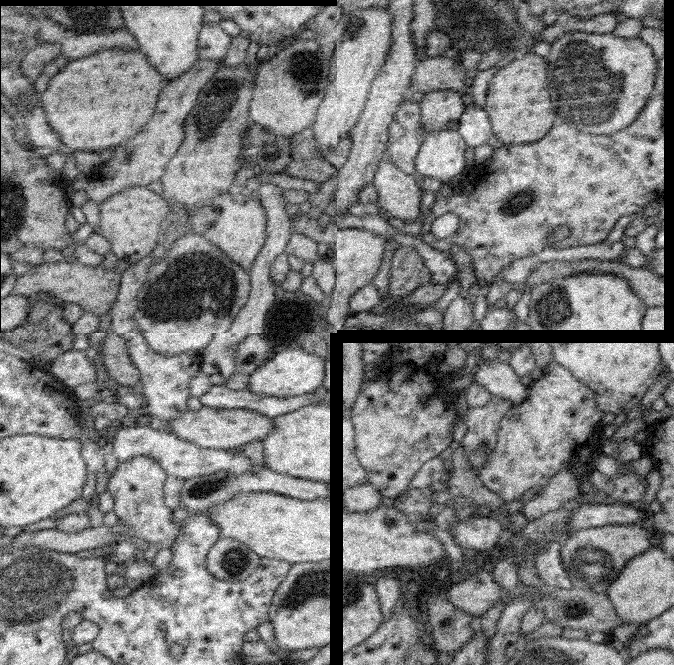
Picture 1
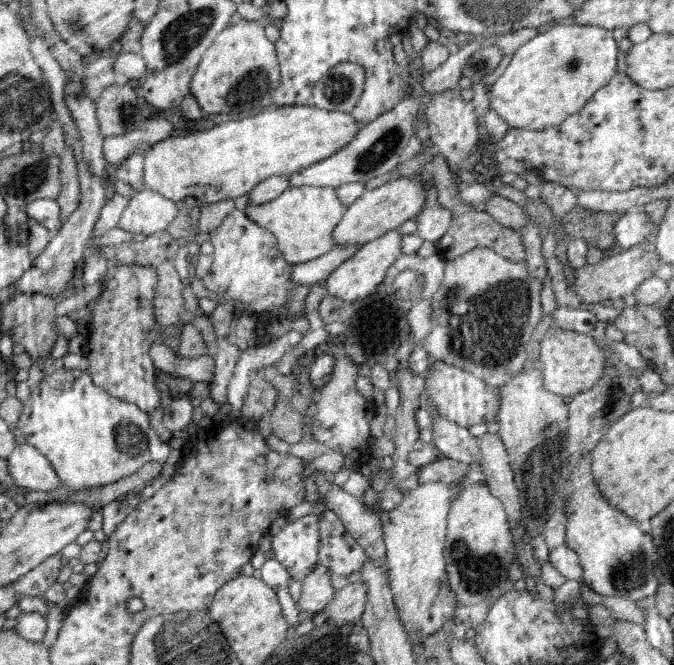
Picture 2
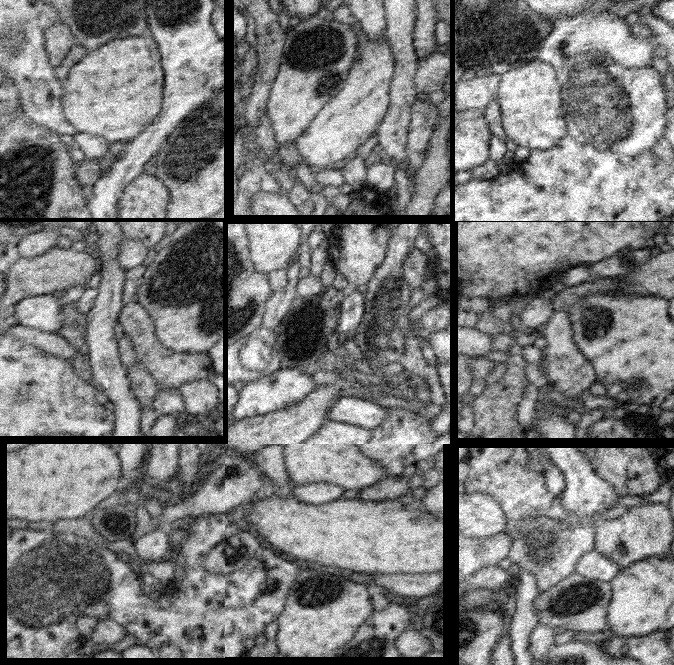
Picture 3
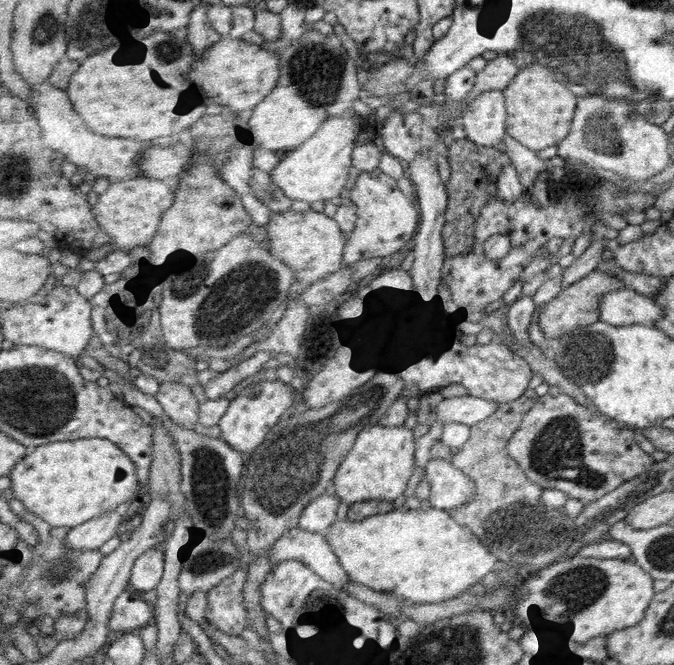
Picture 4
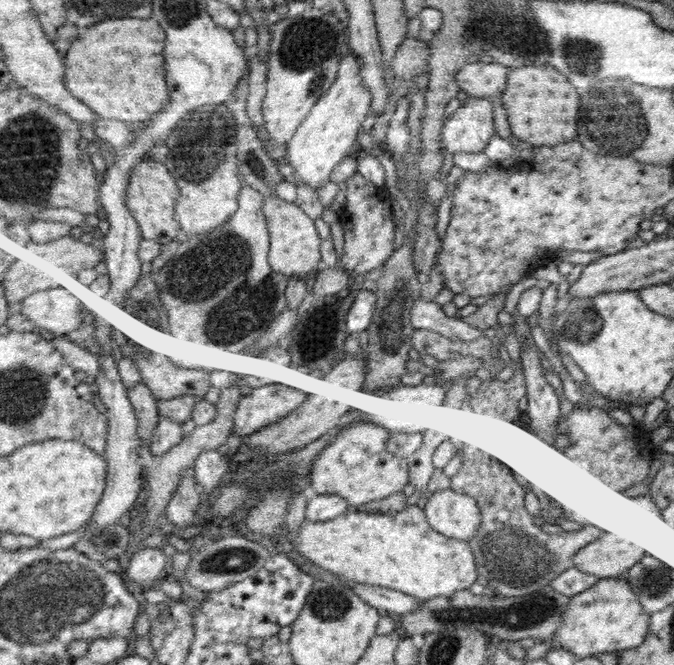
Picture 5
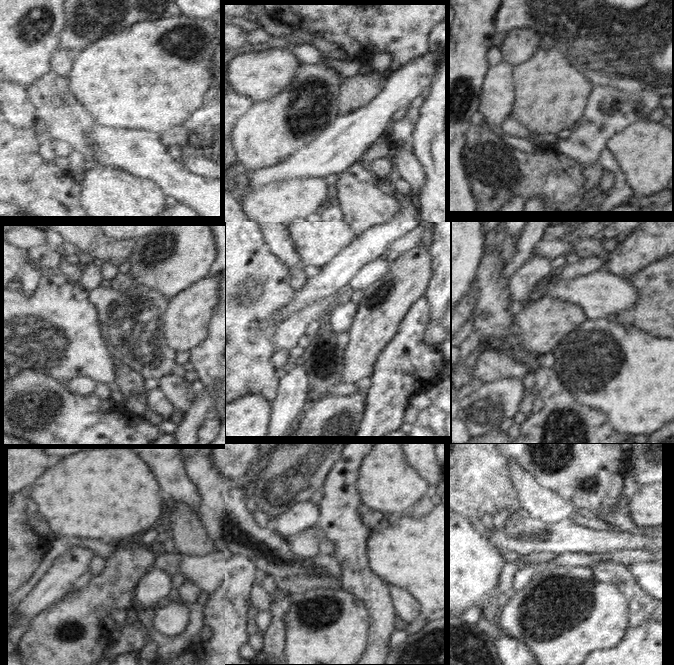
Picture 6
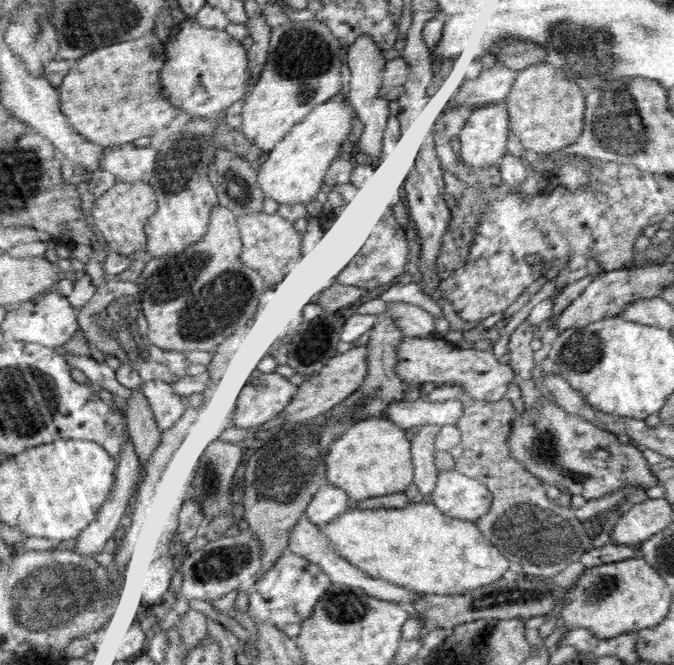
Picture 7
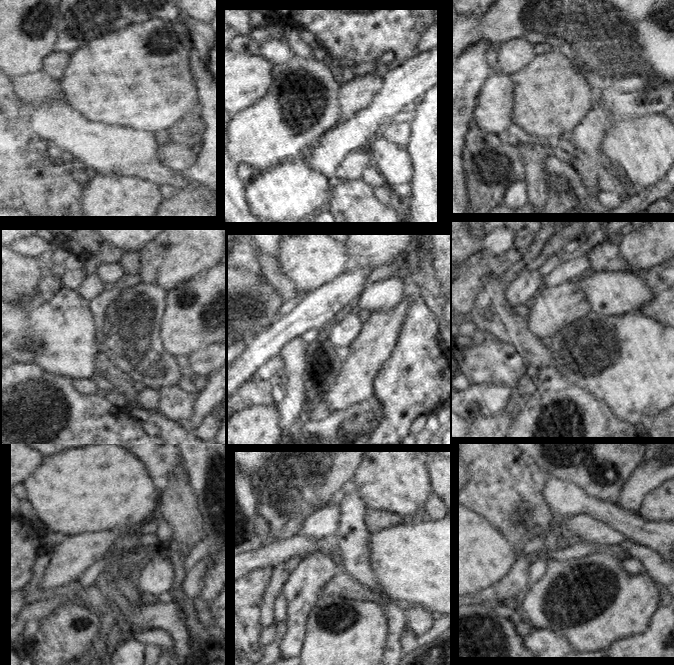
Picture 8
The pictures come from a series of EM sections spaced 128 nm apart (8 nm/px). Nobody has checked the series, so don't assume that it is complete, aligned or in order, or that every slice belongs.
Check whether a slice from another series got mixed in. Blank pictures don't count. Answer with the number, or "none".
none

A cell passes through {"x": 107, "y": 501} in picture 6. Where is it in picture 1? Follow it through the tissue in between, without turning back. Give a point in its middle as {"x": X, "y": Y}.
{"x": 25, "y": 479}

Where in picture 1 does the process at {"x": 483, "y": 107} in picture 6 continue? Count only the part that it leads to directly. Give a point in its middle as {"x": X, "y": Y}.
{"x": 443, "y": 157}

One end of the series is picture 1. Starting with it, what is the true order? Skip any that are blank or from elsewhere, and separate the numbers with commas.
1, 2, 3, 5, 7, 4, 8, 6

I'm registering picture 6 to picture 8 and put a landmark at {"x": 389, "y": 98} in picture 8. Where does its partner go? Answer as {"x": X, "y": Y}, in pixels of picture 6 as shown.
{"x": 397, "y": 94}

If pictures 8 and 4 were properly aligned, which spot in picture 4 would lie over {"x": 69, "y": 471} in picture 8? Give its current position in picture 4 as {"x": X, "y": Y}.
{"x": 66, "y": 464}

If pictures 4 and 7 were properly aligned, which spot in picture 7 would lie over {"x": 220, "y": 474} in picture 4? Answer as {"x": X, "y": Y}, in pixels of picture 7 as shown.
{"x": 224, "y": 473}

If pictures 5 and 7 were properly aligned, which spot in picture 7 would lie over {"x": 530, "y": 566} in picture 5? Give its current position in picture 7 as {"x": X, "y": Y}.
{"x": 551, "y": 545}

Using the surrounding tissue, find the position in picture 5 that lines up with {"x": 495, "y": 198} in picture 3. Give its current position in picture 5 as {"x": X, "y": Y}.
{"x": 492, "y": 190}

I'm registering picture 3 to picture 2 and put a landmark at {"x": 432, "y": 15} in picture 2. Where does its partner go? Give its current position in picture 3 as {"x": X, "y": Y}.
{"x": 132, "y": 584}

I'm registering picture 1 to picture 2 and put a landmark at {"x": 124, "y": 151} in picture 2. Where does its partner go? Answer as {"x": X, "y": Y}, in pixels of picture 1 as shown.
{"x": 467, "y": 594}

